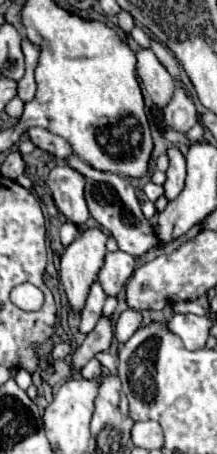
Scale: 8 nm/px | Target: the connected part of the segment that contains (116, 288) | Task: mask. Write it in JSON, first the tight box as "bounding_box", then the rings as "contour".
{"bounding_box":[98,250,134,296],"contour":[[[116,250],[116,252],[108,252],[106,254],[106,260],[104,260],[104,266],[98,274],[98,280],[104,288],[104,292],[108,296],[118,296],[126,284],[126,280],[132,276],[134,272],[134,258],[122,250]]]}

